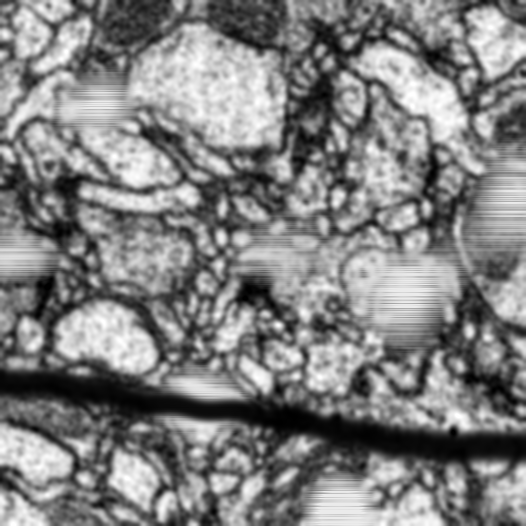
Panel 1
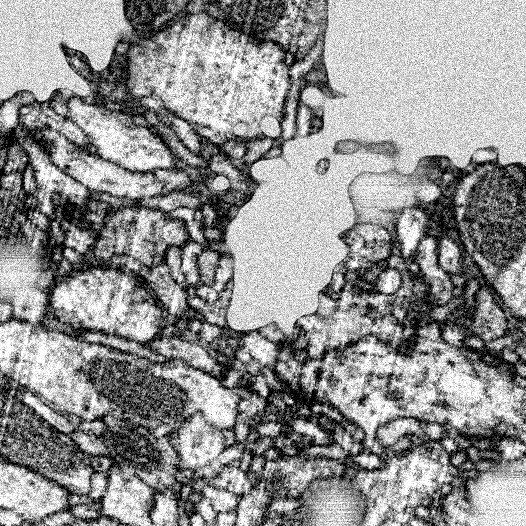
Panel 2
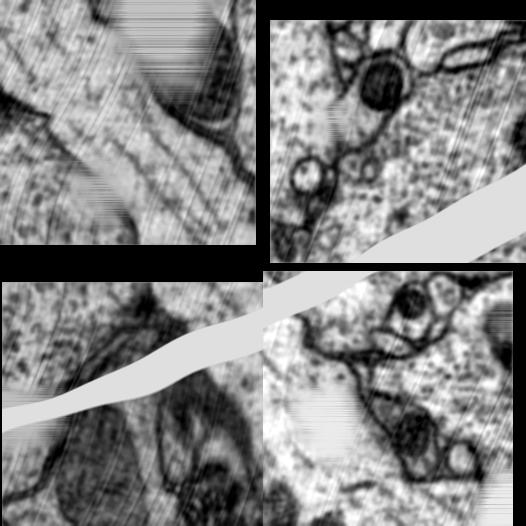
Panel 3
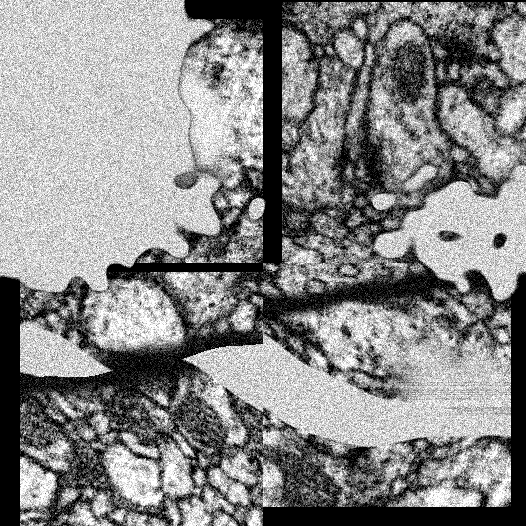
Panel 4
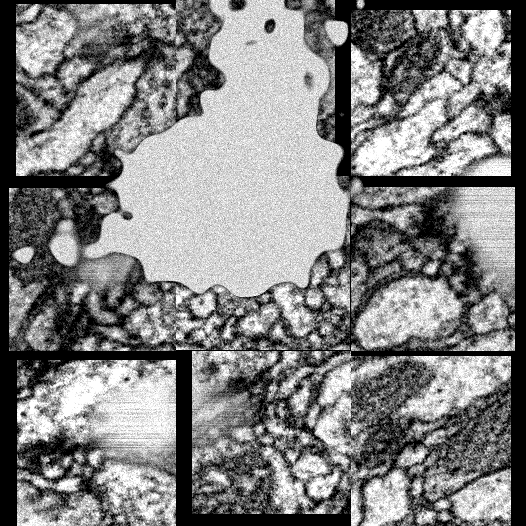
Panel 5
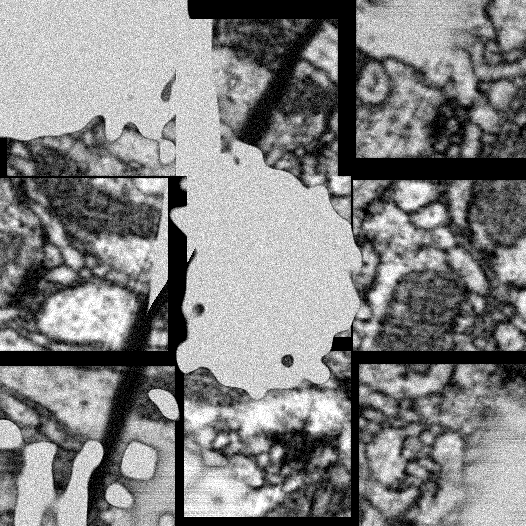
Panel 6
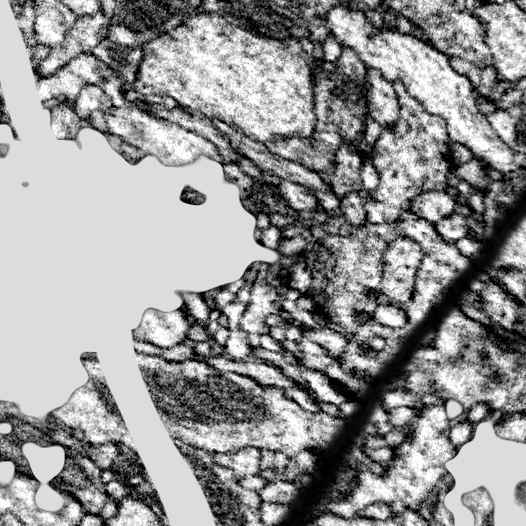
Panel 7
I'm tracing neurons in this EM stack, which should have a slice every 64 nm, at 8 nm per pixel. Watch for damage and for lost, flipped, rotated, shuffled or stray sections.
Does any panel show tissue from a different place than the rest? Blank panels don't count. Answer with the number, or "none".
3

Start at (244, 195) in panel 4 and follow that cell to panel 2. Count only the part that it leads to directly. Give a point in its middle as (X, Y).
(235, 150)

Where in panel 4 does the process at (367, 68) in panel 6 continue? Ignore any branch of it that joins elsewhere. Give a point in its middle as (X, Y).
(349, 47)

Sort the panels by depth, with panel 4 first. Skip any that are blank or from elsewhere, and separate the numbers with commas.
4, 5, 2, 1, 7, 6

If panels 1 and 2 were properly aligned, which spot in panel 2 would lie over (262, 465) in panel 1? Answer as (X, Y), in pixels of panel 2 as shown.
(261, 491)

